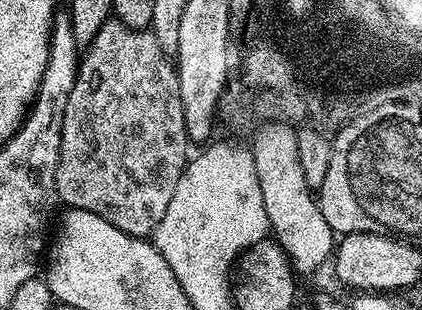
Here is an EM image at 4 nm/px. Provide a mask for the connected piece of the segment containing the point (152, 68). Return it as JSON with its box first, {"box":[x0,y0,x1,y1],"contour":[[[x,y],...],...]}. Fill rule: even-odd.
{"box":[56,19,188,238],"contour":[[[117,19],[105,21],[100,31],[95,35],[93,43],[85,50],[78,66],[78,77],[74,80],[72,91],[68,95],[68,103],[62,120],[62,142],[60,143],[60,159],[56,167],[56,191],[58,201],[63,206],[71,209],[83,209],[92,211],[92,215],[100,215],[112,227],[124,231],[132,237],[149,238],[154,228],[164,219],[164,211],[168,211],[168,203],[176,195],[176,183],[180,183],[180,175],[188,164],[186,157],[186,145],[188,138],[184,127],[184,107],[180,103],[180,83],[178,82],[178,70],[171,54],[165,53],[162,45],[155,39],[153,32],[141,29],[129,29]]]}

